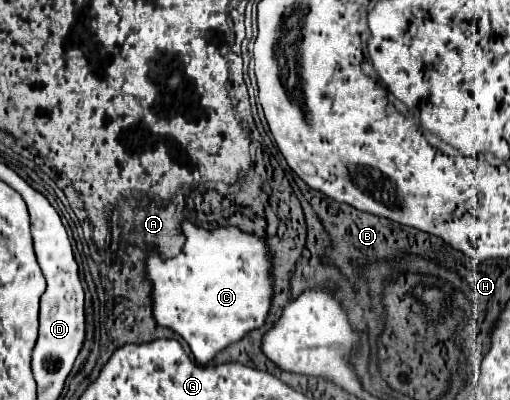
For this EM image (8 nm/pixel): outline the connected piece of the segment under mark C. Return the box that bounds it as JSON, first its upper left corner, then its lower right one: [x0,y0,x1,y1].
[147,222,271,364]

